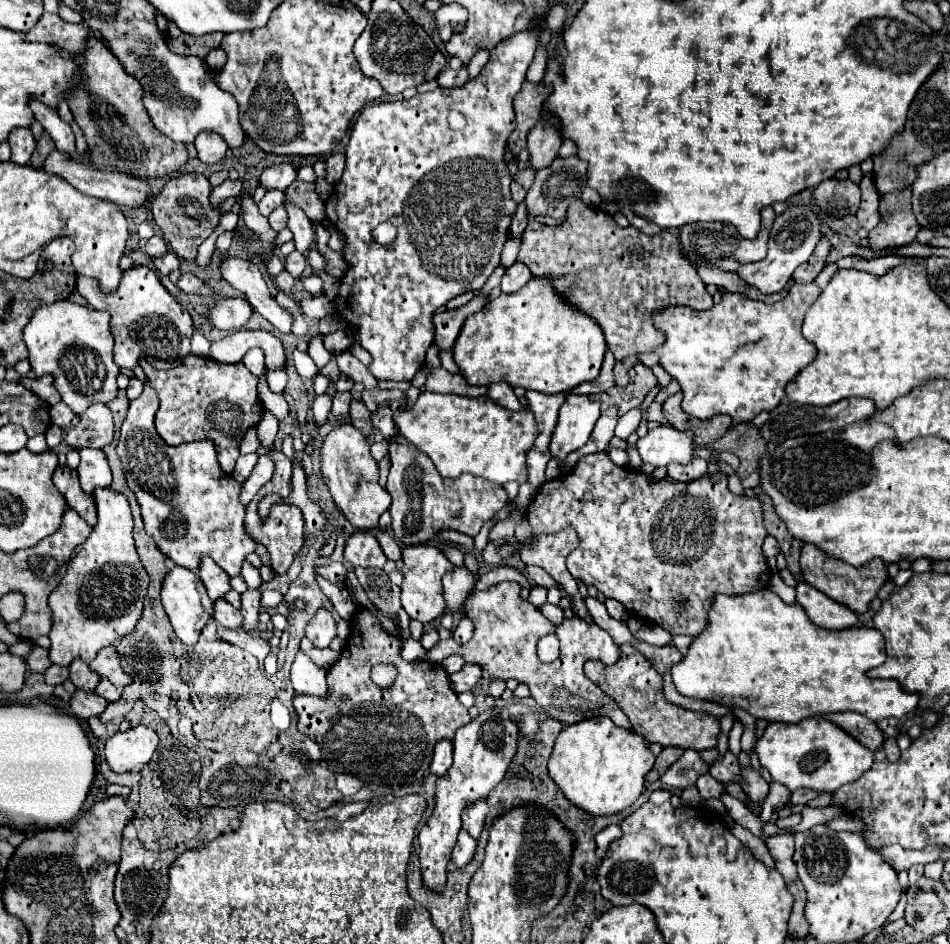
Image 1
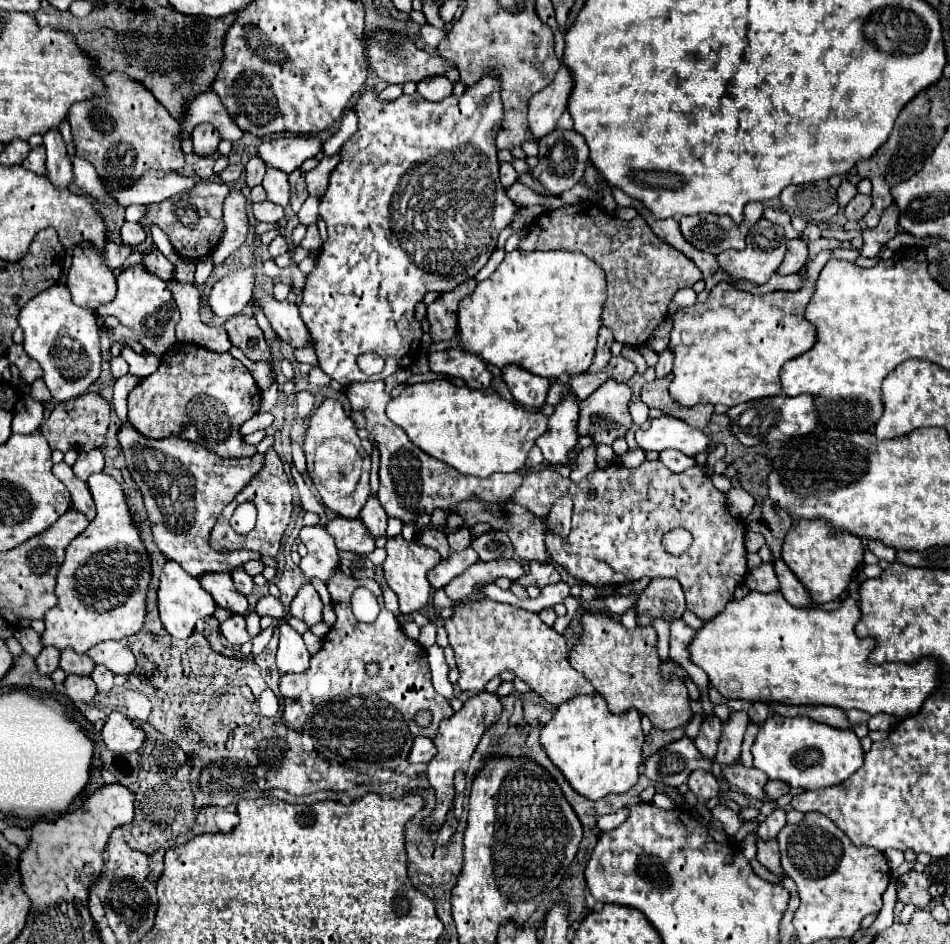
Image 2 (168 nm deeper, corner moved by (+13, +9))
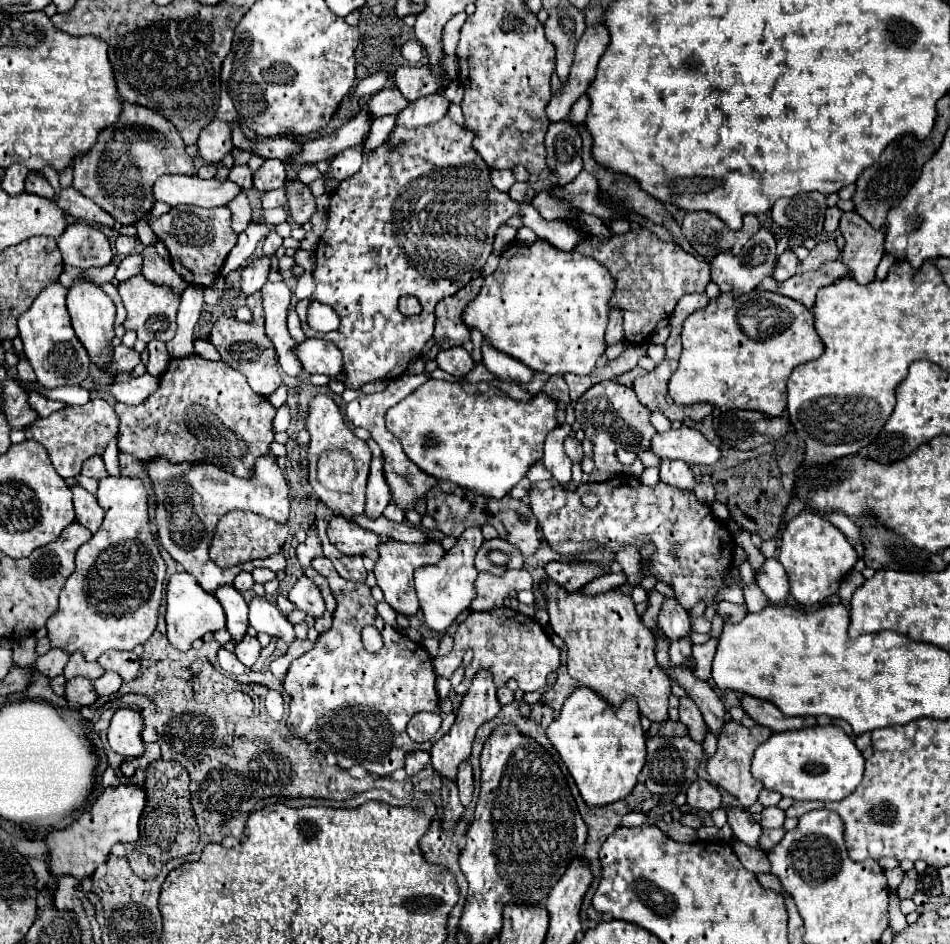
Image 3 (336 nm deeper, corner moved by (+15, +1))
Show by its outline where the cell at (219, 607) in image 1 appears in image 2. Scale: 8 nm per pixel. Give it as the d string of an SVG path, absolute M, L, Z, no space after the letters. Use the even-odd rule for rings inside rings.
M229 616L225 622L221 622L221 632L227 638L227 642L233 646L241 646L241 644L251 640L251 636L245 628L243 616Z

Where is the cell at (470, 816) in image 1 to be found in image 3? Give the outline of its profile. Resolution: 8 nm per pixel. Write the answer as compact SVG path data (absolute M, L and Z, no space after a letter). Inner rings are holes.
M463 762L457 774L457 786L459 786L459 798L461 804L467 806L471 802L471 794L473 794L473 772L469 762Z

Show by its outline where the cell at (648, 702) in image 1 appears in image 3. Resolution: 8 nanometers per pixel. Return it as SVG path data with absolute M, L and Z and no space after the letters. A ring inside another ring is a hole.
M547 582L543 588L551 618L549 624L567 646L567 668L571 678L597 692L613 708L633 696L639 704L641 716L647 716L651 722L665 722L669 718L671 680L657 666L655 636L643 626L631 596L623 594L619 588L597 596L581 596L577 592L569 594L555 582Z

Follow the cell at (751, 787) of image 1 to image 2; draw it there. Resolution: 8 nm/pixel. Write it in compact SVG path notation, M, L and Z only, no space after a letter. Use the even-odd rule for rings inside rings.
M731 712L727 722L723 722L721 740L719 740L719 748L717 748L717 762L719 764L731 764L739 758L747 722L749 722L747 712Z

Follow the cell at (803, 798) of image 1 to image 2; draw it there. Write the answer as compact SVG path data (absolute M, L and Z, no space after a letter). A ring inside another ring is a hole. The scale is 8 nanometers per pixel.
M767 782L765 784L765 796L769 798L769 800L775 800L775 798L779 798L779 796L783 796L783 794L787 794L789 792L789 784L783 784L783 782Z

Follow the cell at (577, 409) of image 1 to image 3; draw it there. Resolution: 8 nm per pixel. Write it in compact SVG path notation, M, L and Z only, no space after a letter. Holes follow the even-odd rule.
M559 424L545 440L545 456L543 456L543 464L545 468L553 474L553 478L561 484L571 480L571 460L565 454L565 438L571 434L571 426Z

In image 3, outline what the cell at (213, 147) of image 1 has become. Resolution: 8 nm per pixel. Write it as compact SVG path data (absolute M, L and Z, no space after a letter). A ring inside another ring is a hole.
M213 120L207 124L197 140L197 152L207 164L219 164L221 158L233 148L231 144L231 124Z

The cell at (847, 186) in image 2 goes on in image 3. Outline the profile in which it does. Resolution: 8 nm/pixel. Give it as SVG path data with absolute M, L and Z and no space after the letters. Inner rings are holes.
M837 206L827 208L827 214L825 214L825 230L827 230L827 232L835 232L835 230L837 230L841 214L843 214L843 210L837 208Z

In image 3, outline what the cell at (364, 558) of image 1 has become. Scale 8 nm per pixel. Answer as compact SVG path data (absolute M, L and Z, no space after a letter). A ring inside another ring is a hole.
M333 516L327 528L327 536L331 544L345 556L363 556L367 550L375 550L379 546L379 536L361 528L353 520L345 520L341 516Z

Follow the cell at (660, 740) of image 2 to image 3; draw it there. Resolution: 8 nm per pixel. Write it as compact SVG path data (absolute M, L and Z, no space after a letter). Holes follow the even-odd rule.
M667 720L667 724L653 724L651 730L649 730L649 736L667 736L667 738L673 738L673 736L685 736L687 734L687 728L681 724L681 722L673 722L673 720Z

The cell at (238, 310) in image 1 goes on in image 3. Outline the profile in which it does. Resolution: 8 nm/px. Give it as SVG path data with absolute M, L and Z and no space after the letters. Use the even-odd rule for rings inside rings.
M263 256L243 268L243 272L241 272L241 294L243 296L249 296L263 288L263 284L267 282L267 276L269 276L269 266L271 266L271 260L267 256Z

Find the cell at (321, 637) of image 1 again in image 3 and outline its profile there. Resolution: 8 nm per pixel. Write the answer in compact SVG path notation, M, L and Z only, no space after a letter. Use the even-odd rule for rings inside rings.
M307 576L299 578L297 584L289 590L289 600L295 604L297 610L303 610L307 614L309 626L325 612L325 602L321 598L321 592Z

